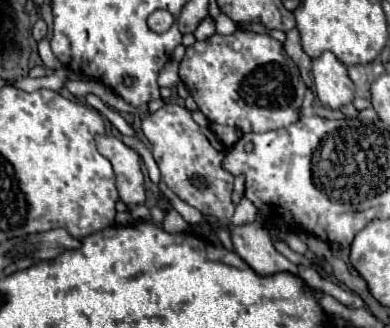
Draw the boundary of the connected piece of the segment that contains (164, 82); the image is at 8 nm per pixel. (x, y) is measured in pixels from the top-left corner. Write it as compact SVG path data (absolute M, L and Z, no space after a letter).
M170 59L164 69L160 71L160 77L158 77L158 85L160 87L174 87L178 83L178 61Z

